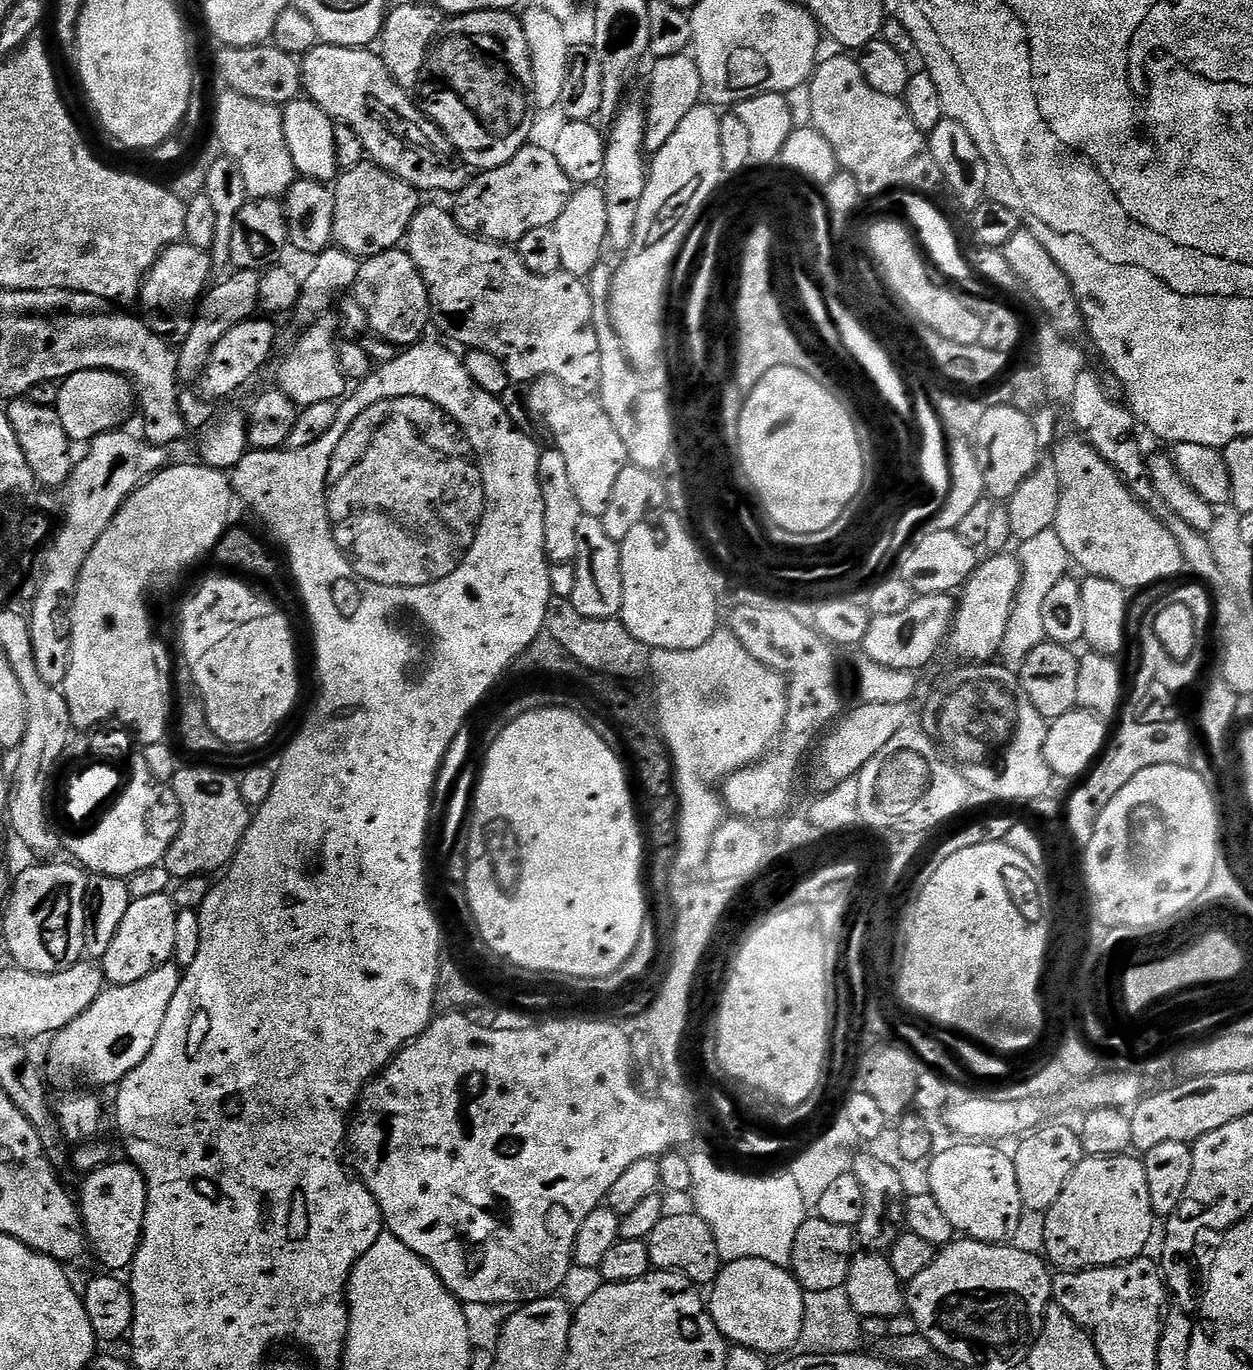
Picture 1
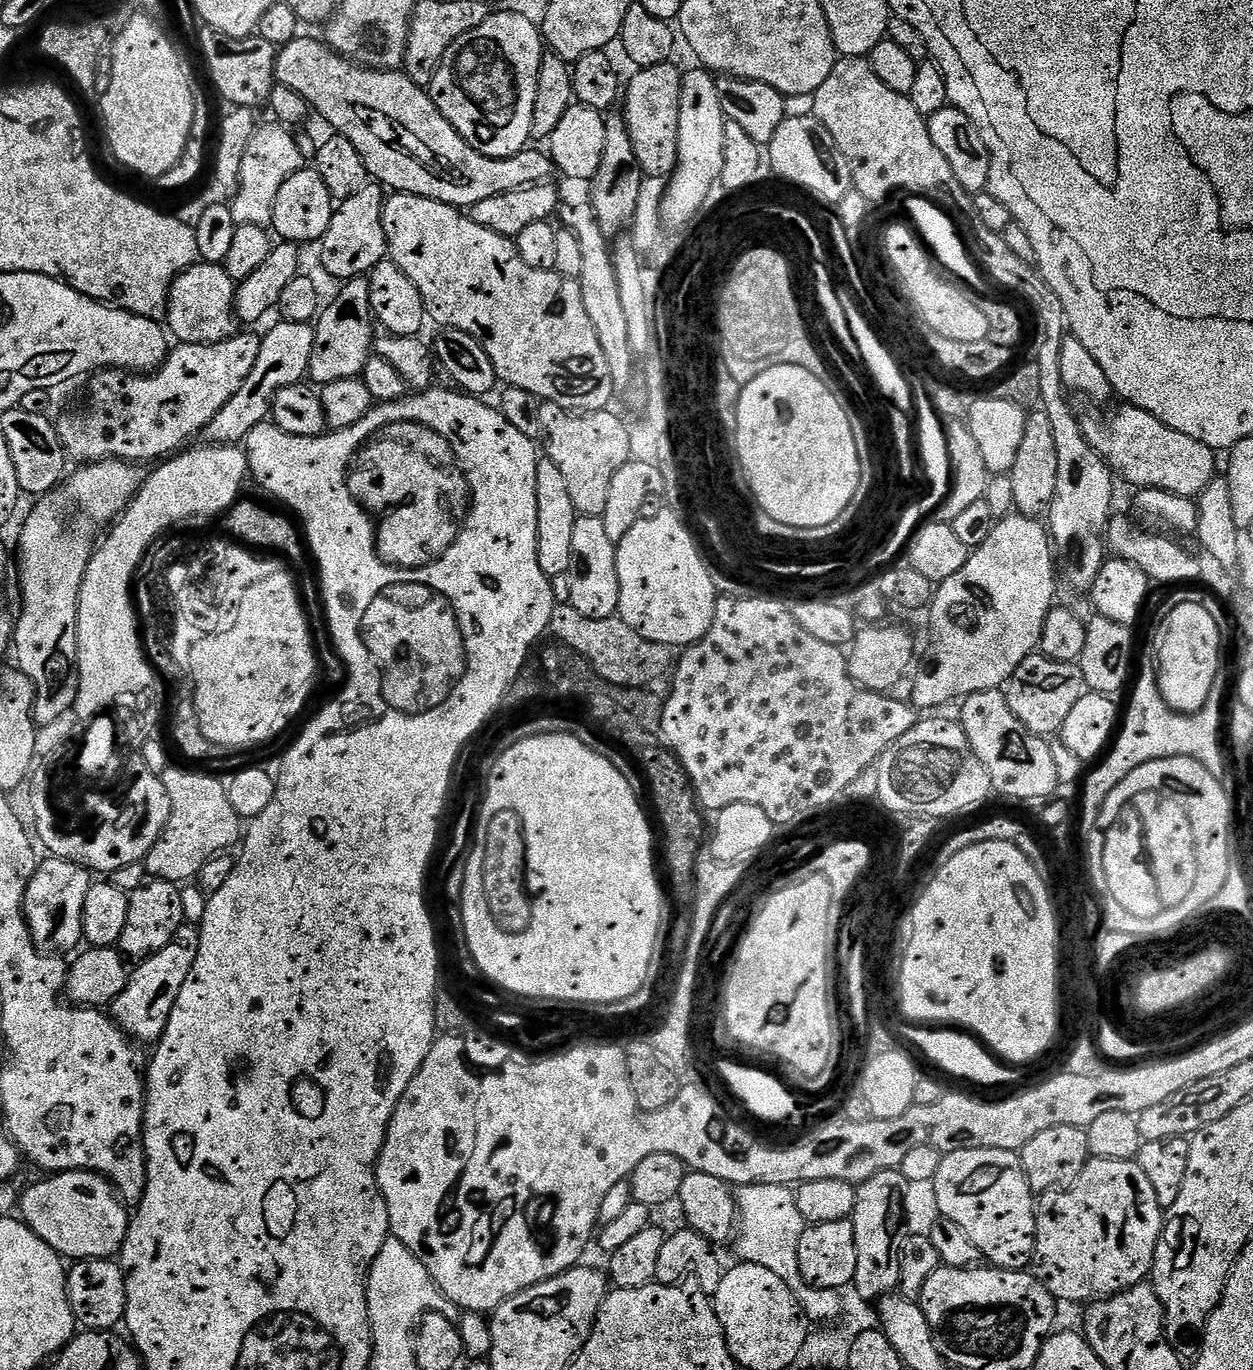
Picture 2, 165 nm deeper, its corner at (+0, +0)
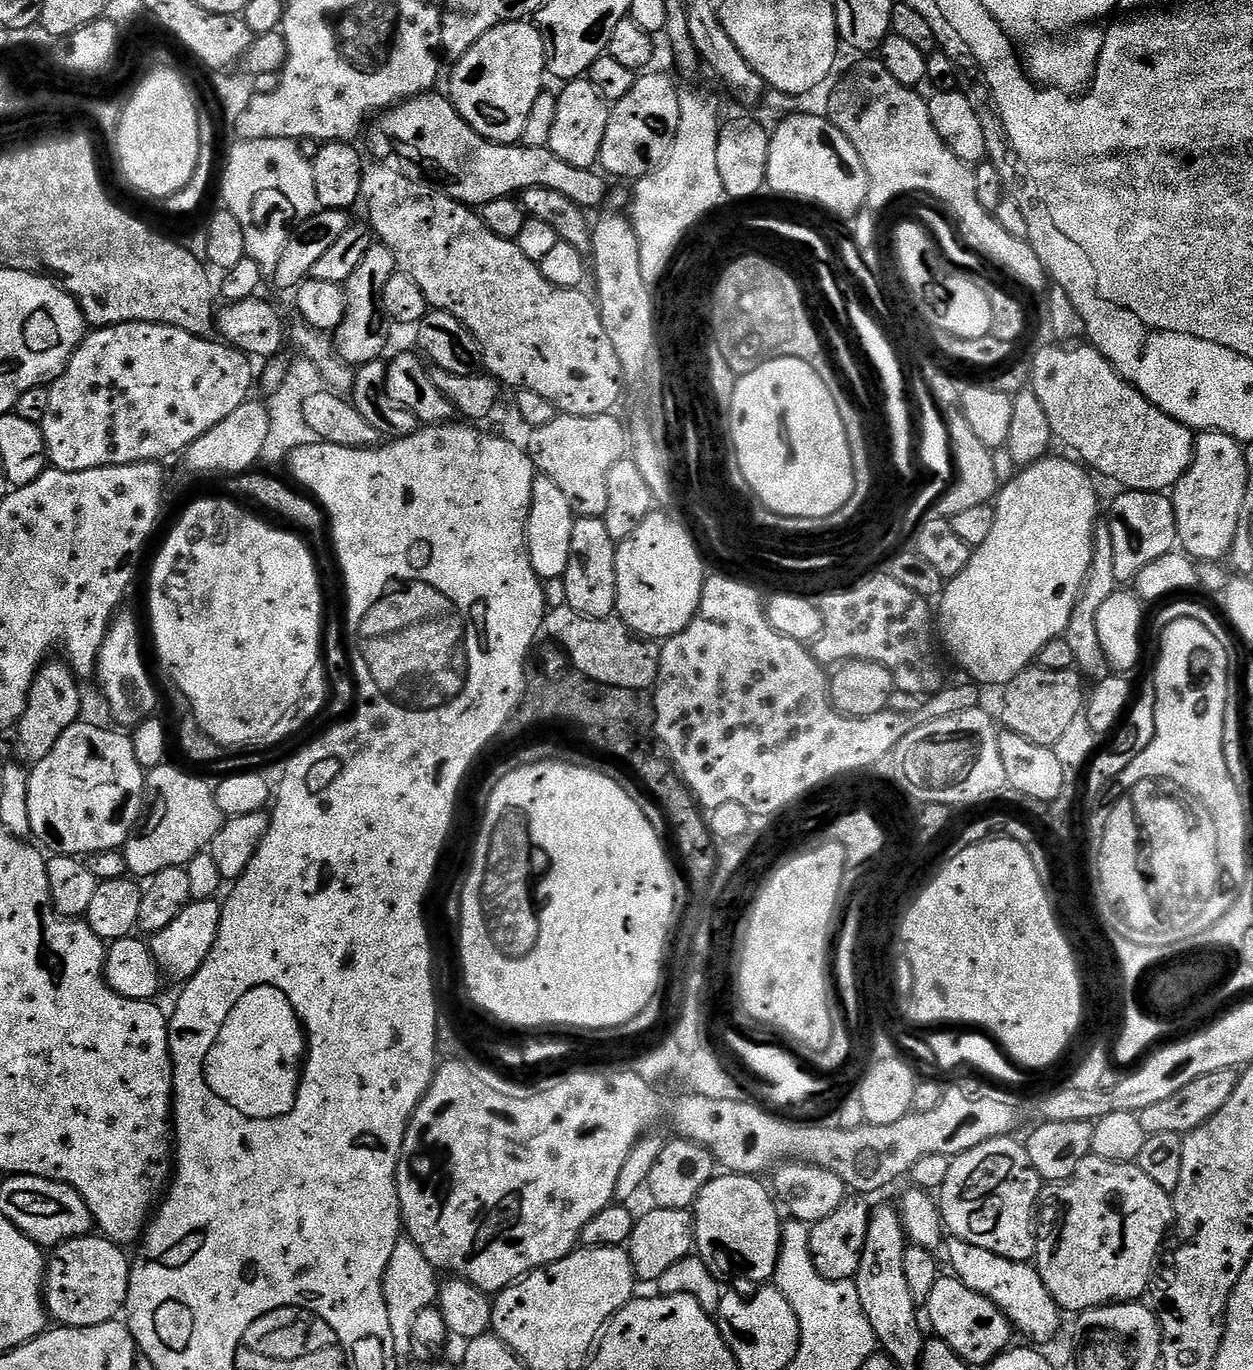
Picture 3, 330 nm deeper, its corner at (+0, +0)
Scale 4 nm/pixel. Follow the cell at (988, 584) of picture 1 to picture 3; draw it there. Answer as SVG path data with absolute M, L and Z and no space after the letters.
M1049 454L1044 459L1029 464L1027 468L1019 469L1013 480L999 489L994 501L996 509L994 527L990 529L986 542L982 542L982 546L975 548L970 562L966 566L966 570L962 570L962 574L958 574L954 579L945 583L944 594L939 597L938 624L939 627L940 624L944 627L943 647L944 644L948 647L948 652L956 659L957 666L968 675L965 677L971 678L980 686L986 686L986 684L1008 685L1019 672L1024 671L1039 657L1042 646L1046 646L1046 642L1061 639L1064 631L1068 629L1070 614L1074 610L1076 600L1080 597L1080 589L1084 586L1084 579L1088 577L1092 561L1092 535L1096 533L1097 523L1102 516L1100 496L1096 493L1095 482L1092 481L1094 479L1093 473L1083 463L1077 462L1075 459L1072 460L1063 460L1060 456Z

